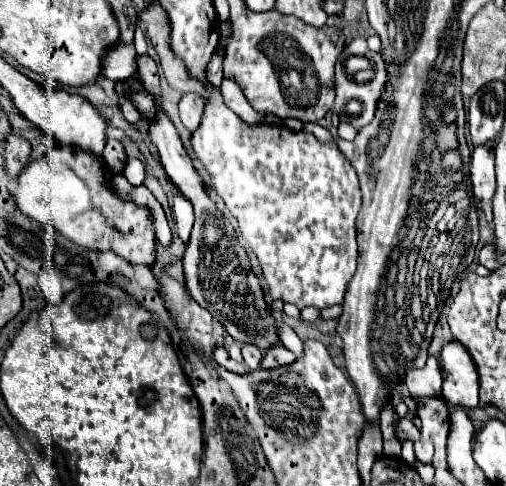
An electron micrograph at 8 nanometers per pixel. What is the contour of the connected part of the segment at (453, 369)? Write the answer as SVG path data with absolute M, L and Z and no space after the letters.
M459 339L449 341L441 351L441 367L447 371L443 381L443 395L453 405L467 409L479 405L479 375L473 365L473 357Z

